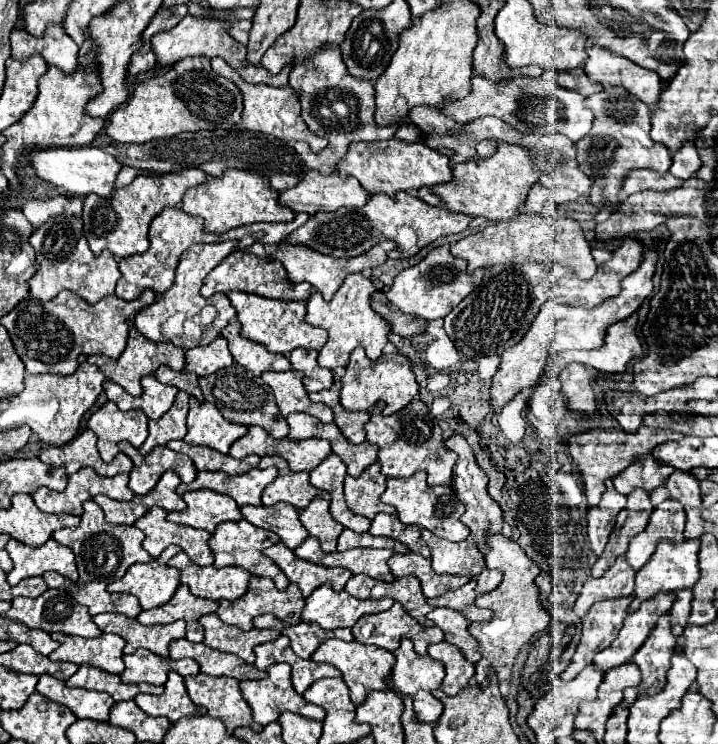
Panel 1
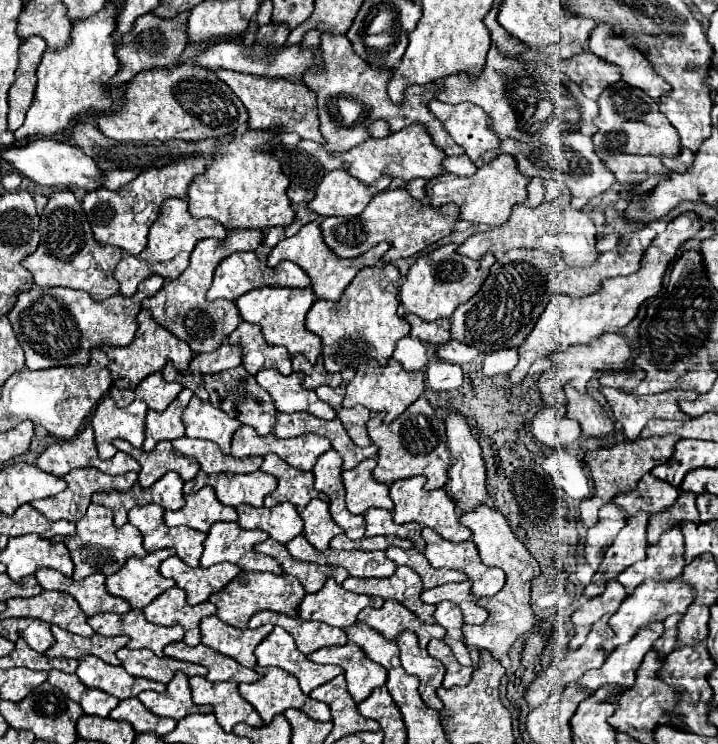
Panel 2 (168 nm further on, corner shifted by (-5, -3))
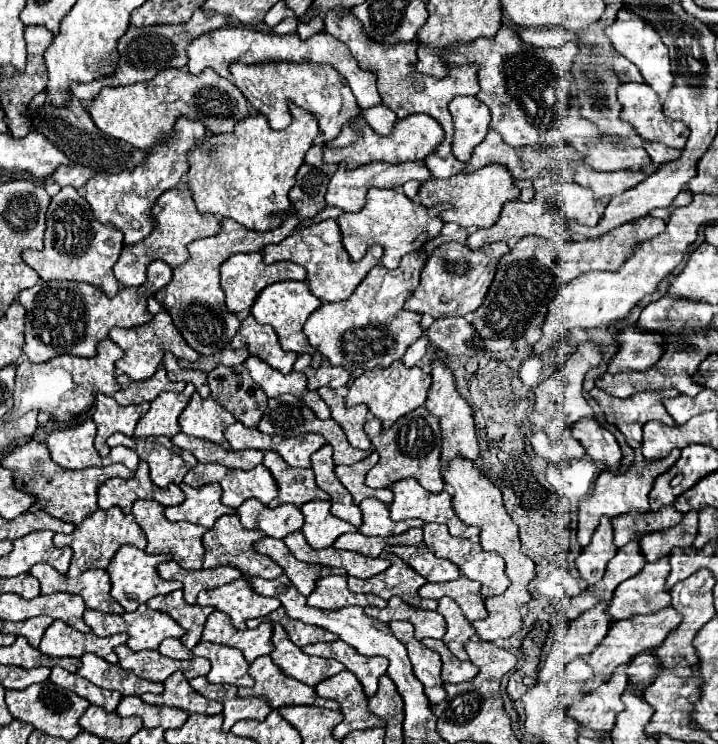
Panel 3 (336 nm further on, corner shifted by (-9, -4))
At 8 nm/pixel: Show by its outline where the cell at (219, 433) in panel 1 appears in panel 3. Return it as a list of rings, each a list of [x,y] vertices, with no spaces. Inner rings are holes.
[[[193,393],[189,405],[179,415],[179,425],[185,435],[219,443],[225,449],[229,449],[229,443],[223,433],[233,423],[235,423],[235,417],[227,413],[225,407],[217,405],[211,397],[201,399],[199,393]]]

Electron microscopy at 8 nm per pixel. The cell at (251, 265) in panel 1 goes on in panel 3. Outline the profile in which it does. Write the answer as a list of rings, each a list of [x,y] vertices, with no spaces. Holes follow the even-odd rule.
[[[237,253],[221,265],[221,289],[225,291],[225,305],[233,313],[247,311],[253,305],[257,293],[267,285],[277,281],[305,281],[305,277],[307,277],[305,269],[297,263],[265,265],[261,253]]]

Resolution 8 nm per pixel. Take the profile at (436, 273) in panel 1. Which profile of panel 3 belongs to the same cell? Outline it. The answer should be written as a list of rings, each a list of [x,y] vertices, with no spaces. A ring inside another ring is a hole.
[[[457,241],[443,243],[425,261],[423,271],[421,271],[421,283],[413,291],[413,295],[405,301],[405,309],[421,313],[421,315],[427,313],[433,319],[463,317],[475,311],[483,303],[483,297],[495,277],[497,261],[499,259],[497,255],[493,255],[493,245],[487,245],[479,251],[471,251]]]

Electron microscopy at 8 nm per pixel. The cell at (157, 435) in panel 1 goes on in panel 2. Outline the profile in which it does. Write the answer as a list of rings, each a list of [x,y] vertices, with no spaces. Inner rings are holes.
[[[183,388],[179,392],[179,396],[163,412],[147,410],[147,416],[145,416],[145,442],[143,442],[145,452],[151,452],[151,448],[155,448],[155,444],[161,442],[161,440],[175,440],[175,438],[185,436],[181,414],[187,408],[191,396],[193,396],[193,392]]]

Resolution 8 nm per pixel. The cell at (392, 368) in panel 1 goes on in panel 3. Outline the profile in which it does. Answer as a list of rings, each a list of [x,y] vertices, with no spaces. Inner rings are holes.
[[[401,361],[391,363],[385,369],[373,369],[373,371],[365,371],[361,377],[357,377],[353,381],[353,385],[349,387],[349,395],[345,397],[347,407],[355,407],[359,403],[365,403],[369,407],[369,411],[383,421],[383,427],[391,427],[399,417],[403,417],[405,413],[421,407],[425,403],[427,391],[431,387],[431,375],[427,375],[423,369],[419,367],[405,367]]]

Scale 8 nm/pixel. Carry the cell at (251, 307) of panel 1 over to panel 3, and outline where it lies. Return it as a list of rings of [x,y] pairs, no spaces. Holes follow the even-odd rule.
[[[283,281],[283,283],[273,283],[269,287],[265,287],[253,307],[251,307],[251,315],[255,317],[257,323],[261,325],[271,325],[275,329],[275,333],[279,335],[279,343],[285,351],[293,351],[293,353],[309,353],[313,357],[311,365],[317,369],[321,365],[321,353],[317,353],[315,349],[311,349],[305,333],[303,333],[303,325],[307,321],[307,317],[321,305],[321,301],[311,295],[309,285],[305,281]]]

